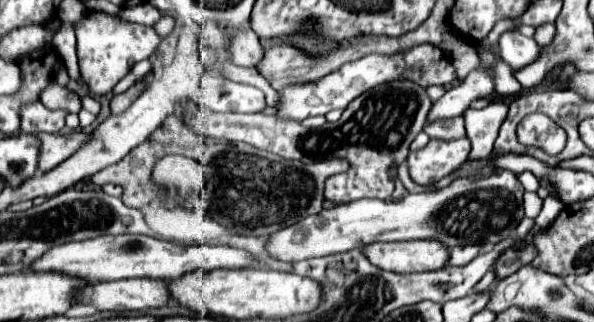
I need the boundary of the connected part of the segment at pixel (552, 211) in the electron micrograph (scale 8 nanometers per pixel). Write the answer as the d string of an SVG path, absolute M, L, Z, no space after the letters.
M548 196L546 200L544 200L544 206L542 206L542 212L536 216L536 230L540 230L540 228L546 228L550 222L554 222L554 218L560 214L560 210L562 210L564 206L556 200L556 198L552 198L552 196Z

